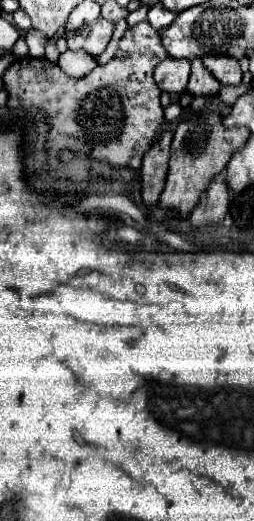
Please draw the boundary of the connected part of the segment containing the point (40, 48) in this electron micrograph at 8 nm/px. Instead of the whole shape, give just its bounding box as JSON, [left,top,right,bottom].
[25,29,49,59]

